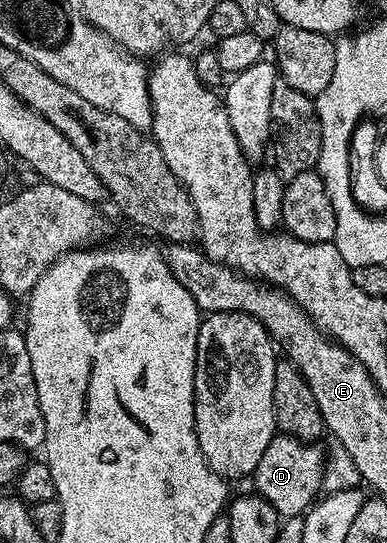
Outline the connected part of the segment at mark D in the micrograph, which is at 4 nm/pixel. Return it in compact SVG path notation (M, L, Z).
M278 433L273 436L267 451L251 476L255 480L256 493L266 499L280 517L297 518L304 515L316 501L323 483L326 455L321 454L318 443L305 443L289 434Z

